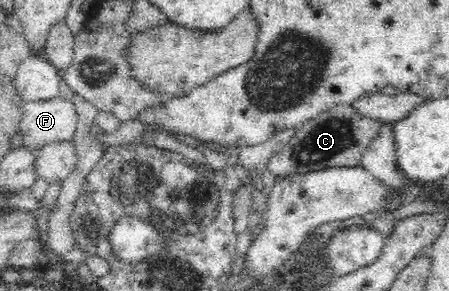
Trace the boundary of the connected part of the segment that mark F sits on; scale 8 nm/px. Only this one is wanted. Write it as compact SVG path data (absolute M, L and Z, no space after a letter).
M65 98L27 101L19 132L23 136L23 145L37 153L44 145L72 141L77 124L76 107Z

